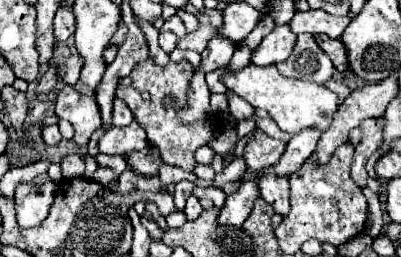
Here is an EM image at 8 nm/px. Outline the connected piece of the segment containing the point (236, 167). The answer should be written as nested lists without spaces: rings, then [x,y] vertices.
[[[234,159],[222,173],[216,173],[214,183],[216,187],[222,187],[224,183],[240,179],[246,171],[247,166],[242,159]]]

